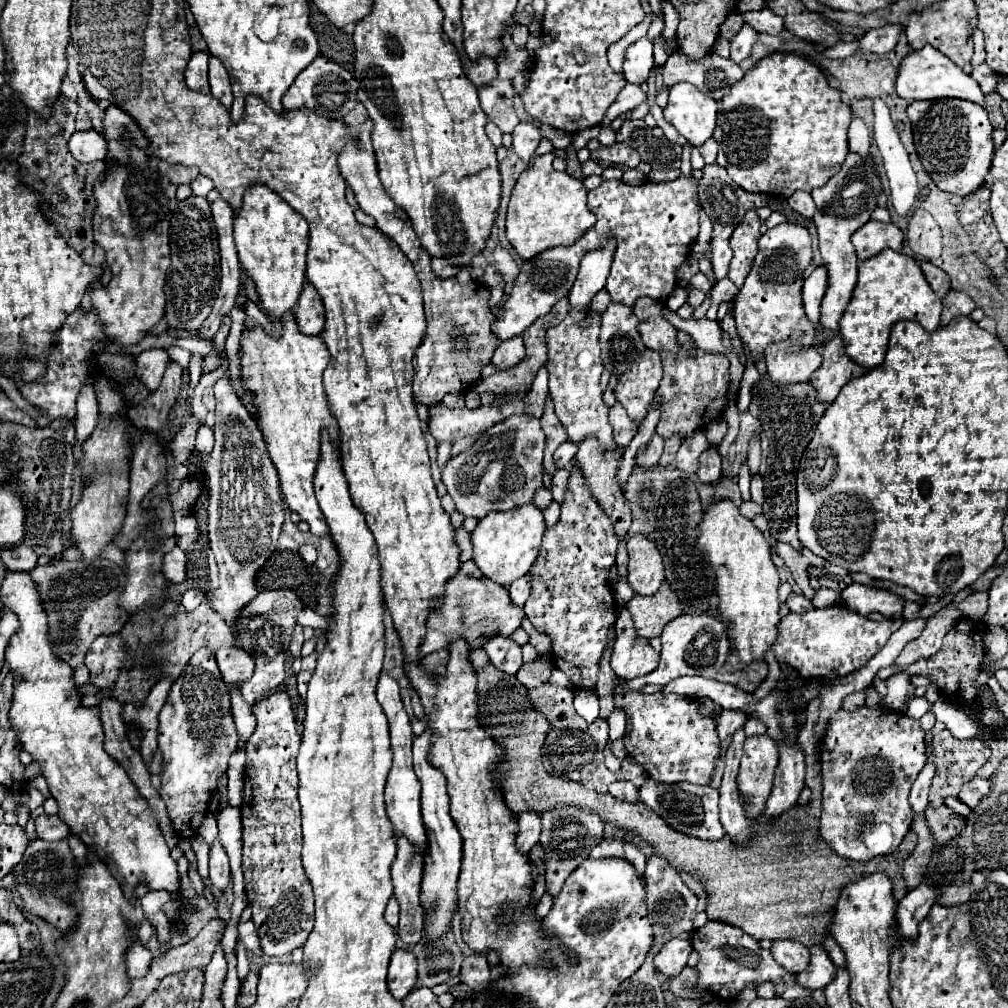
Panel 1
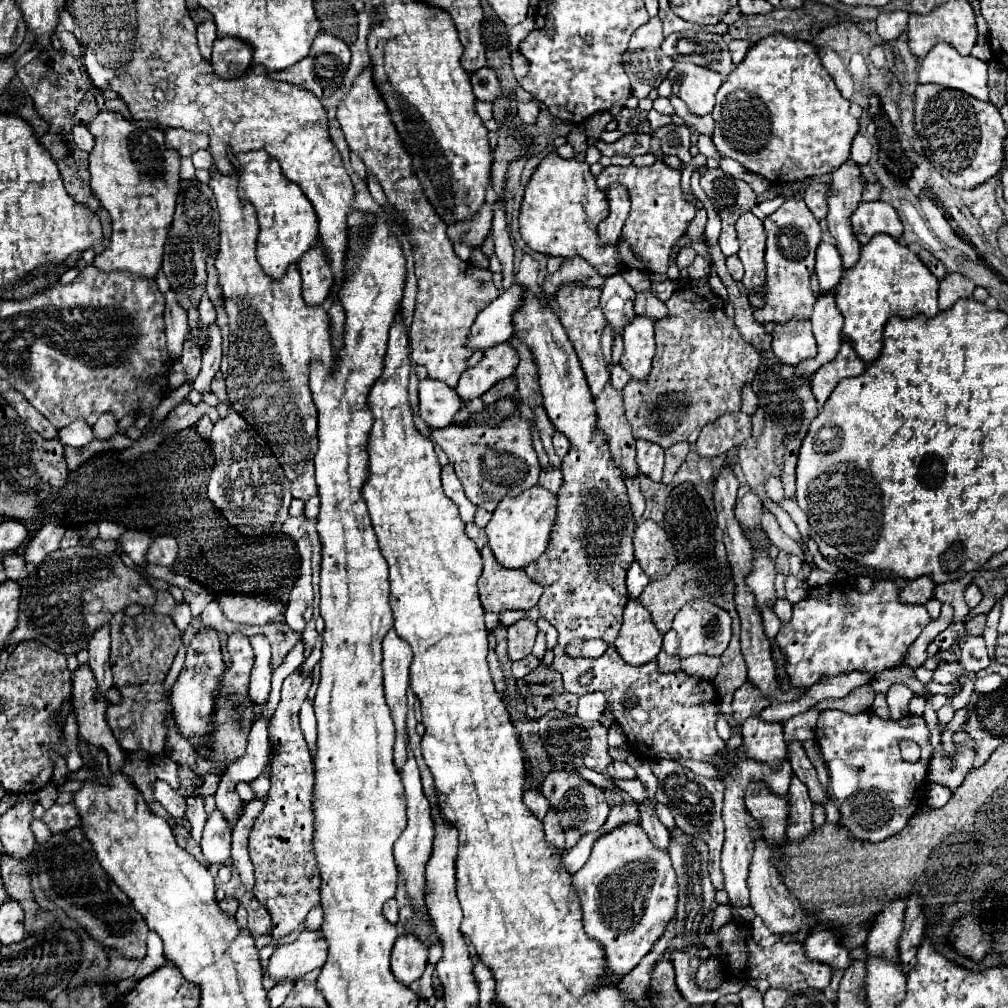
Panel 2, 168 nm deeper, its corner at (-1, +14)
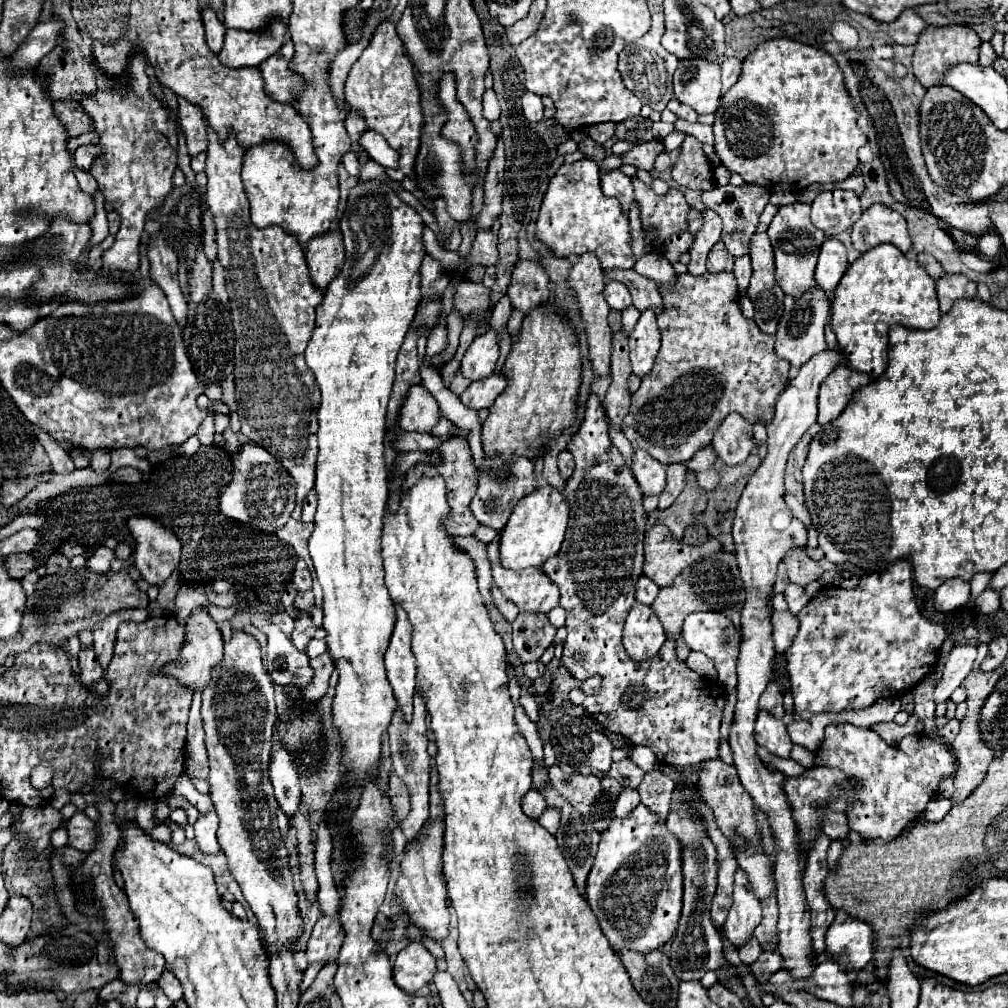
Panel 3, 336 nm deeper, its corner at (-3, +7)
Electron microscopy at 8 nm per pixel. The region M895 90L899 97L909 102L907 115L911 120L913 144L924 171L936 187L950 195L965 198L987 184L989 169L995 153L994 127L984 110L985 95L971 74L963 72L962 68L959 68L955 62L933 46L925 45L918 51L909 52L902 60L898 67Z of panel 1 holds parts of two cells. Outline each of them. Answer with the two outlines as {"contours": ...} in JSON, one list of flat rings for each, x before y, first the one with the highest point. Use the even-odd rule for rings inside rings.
{"contours":[[[925,45,918,51,909,52,902,60,900,67,898,67,895,90,897,90,899,97,904,98,909,103,946,98,967,100,967,102,973,102,973,104,978,104,983,108,985,103,985,95,971,74,963,72,962,68,959,68,945,54,929,45]],[[956,98,921,100,909,103,907,115,911,120,916,153,920,157,924,171,927,172,939,190,965,198,987,184,989,169,995,153,994,127,992,127,988,114,982,106]]]}

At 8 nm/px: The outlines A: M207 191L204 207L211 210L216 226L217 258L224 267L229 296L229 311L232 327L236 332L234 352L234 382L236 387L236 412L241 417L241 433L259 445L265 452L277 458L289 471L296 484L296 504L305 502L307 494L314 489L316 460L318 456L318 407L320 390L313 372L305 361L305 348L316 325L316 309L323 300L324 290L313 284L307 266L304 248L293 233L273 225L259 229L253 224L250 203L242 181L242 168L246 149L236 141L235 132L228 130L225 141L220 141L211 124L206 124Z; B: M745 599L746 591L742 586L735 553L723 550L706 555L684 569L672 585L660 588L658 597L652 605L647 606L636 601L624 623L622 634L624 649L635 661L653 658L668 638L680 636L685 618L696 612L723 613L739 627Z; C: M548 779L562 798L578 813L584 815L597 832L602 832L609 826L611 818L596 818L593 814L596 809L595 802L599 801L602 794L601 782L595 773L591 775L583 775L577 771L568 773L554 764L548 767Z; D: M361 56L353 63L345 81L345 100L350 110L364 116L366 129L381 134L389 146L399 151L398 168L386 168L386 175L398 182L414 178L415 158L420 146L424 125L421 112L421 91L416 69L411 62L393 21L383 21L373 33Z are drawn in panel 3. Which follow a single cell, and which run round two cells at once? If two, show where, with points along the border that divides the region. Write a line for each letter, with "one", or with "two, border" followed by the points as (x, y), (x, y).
A: one
B: two, border (650, 605), (650, 608), (662, 624), (664, 633), (668, 637)
C: one
D: one

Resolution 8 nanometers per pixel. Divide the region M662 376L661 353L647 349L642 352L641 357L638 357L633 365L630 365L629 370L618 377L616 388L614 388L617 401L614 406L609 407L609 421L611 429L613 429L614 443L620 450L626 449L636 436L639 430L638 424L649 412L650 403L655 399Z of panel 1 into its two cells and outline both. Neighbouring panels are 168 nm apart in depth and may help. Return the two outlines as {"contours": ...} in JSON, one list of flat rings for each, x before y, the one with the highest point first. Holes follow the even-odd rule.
{"contours":[[[644,350,641,357,618,377,614,395,627,410,628,417,640,424,649,412,663,376,661,353]],[[616,401,614,406,609,407,609,421,613,429,614,443,620,450,626,449,633,441,638,432,639,425,631,421,627,410,620,402]]]}

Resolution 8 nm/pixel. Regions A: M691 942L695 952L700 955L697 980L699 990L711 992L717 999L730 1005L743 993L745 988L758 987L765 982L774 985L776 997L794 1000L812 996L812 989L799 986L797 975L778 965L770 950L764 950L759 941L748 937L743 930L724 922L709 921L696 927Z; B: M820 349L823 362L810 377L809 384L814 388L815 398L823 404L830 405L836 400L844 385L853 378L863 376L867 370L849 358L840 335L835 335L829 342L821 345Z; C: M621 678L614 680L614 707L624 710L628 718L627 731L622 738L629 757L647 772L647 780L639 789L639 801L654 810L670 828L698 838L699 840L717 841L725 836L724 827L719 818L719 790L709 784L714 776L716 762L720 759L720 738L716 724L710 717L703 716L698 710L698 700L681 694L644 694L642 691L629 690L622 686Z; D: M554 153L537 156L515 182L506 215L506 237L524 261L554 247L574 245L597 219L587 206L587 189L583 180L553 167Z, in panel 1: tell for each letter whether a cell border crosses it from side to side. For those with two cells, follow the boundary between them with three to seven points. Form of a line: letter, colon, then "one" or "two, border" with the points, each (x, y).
A: one
B: one
C: two, border (647, 777), (665, 783), (684, 780), (694, 784), (708, 785)
D: one

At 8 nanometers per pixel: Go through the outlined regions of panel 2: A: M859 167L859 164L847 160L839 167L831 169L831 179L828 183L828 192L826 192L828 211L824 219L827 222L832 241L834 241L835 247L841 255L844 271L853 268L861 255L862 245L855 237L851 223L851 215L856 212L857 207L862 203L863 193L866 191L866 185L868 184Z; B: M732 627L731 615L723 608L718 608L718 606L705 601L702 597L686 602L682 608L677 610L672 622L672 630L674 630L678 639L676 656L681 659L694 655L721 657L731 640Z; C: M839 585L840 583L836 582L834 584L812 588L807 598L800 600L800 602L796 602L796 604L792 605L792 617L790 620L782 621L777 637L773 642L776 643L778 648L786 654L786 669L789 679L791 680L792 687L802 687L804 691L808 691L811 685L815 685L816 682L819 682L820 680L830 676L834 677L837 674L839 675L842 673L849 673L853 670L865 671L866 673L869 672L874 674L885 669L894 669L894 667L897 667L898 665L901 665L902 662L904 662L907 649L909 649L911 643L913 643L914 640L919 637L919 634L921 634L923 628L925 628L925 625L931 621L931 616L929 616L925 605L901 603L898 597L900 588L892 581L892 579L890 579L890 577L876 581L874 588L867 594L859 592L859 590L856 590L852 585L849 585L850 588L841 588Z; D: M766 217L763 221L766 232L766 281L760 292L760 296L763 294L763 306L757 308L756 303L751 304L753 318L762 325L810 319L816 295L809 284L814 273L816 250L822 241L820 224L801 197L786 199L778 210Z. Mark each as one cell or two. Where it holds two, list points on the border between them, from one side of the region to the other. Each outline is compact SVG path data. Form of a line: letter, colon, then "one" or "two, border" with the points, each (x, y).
A: one
B: one
C: one
D: one

